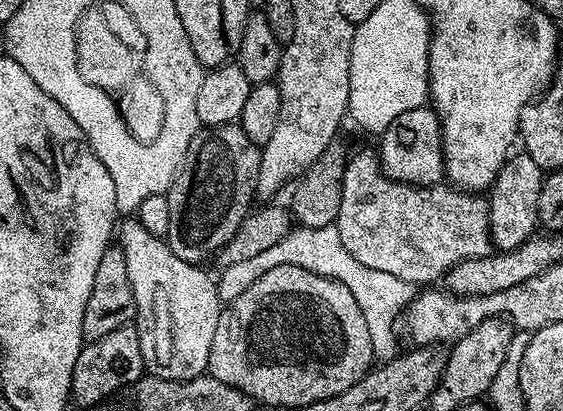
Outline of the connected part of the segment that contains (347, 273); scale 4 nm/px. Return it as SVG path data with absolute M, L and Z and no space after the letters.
M336 224L327 227L309 227L303 229L294 227L275 247L267 247L267 251L262 251L259 255L251 259L243 259L240 263L231 263L231 267L221 269L216 278L217 293L222 299L232 299L243 295L255 279L260 279L262 275L267 275L275 267L284 265L294 265L303 267L307 271L315 271L315 275L323 275L343 283L351 295L355 295L355 303L363 311L363 319L367 319L367 331L371 331L371 347L374 358L378 362L390 361L397 356L399 346L397 346L397 333L393 328L398 328L399 318L404 314L408 304L415 296L415 287L403 279L398 279L395 275L387 275L387 271L375 271L371 267L363 267L347 247L343 247L343 239L339 239L339 231Z

